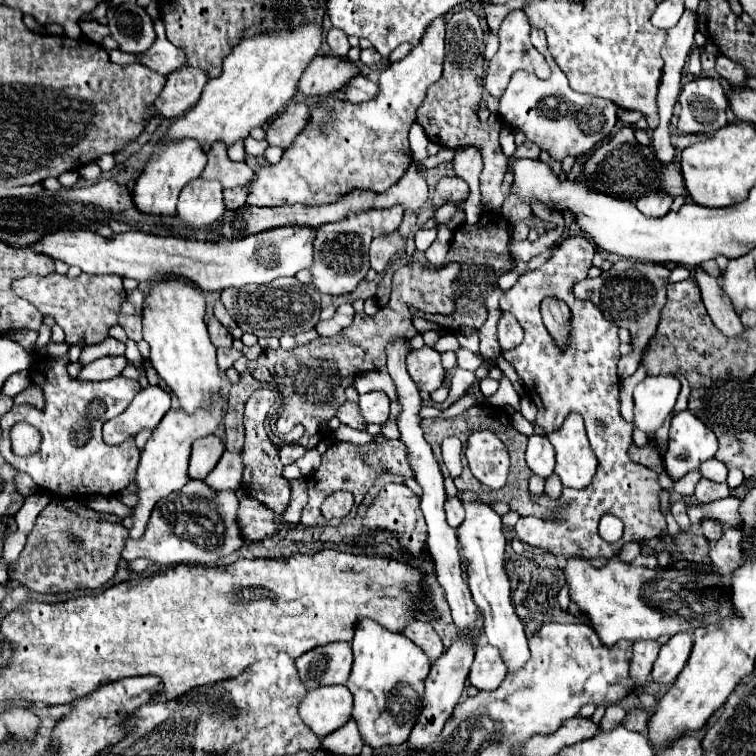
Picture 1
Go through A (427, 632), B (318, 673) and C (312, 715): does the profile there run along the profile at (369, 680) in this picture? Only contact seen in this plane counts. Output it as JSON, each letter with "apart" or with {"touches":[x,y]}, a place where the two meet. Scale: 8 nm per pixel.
{"A":{"touches":[417,645]},"B":{"touches":[351,663]},"C":{"touches":[352,698]}}

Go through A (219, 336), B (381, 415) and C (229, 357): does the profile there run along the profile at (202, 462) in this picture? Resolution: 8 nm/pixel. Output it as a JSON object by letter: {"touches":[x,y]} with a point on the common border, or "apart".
{"A":"apart","B":"apart","C":"apart"}

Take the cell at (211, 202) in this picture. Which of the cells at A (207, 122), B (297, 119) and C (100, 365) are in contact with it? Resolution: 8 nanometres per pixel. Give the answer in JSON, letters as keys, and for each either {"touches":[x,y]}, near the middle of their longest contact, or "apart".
{"A":"apart","B":"apart","C":"apart"}

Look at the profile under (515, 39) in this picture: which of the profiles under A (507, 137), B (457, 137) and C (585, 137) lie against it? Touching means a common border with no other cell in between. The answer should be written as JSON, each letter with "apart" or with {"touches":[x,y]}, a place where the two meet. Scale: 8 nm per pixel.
{"A":"apart","B":{"touches":[484,76]},"C":{"touches":[529,72]}}

